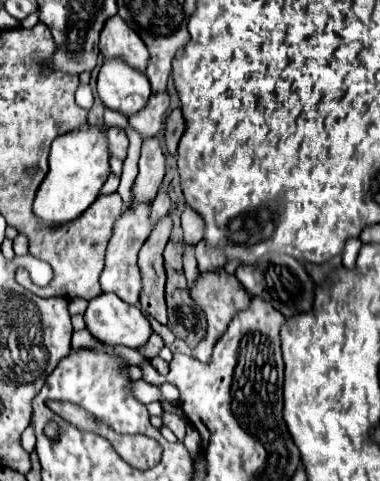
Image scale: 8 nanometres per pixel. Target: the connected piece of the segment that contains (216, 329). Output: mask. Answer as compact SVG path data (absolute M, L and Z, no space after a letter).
M219 268L213 272L199 272L199 278L197 278L195 286L191 288L191 298L197 304L201 304L201 310L207 314L207 324L209 324L207 338L195 348L193 354L197 360L209 362L209 356L211 356L211 350L213 350L217 338L227 330L227 324L233 318L233 314L237 314L239 310L249 306L249 296L247 296L245 288L241 288L241 282L233 274L227 274L223 268Z

